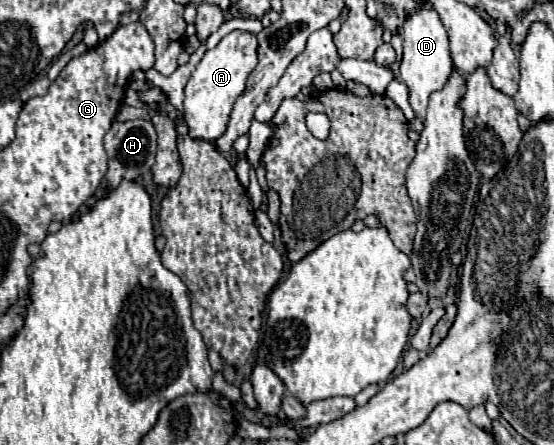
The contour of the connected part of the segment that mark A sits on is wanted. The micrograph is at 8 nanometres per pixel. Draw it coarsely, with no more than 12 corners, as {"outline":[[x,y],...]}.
{"outline":[[228,33],[184,87],[196,141],[224,131],[258,63],[256,35]]}

